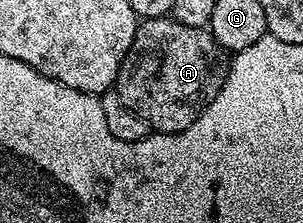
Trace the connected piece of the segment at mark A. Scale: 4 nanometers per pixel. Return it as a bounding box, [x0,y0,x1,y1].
[116,17,224,135]

